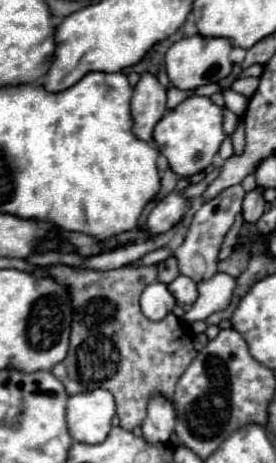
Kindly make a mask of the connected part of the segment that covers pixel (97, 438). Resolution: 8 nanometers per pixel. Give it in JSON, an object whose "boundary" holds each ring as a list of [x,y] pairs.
{"boundary":[[[95,389],[69,397],[67,425],[73,441],[91,445],[105,441],[113,415],[115,401],[107,389]]]}

